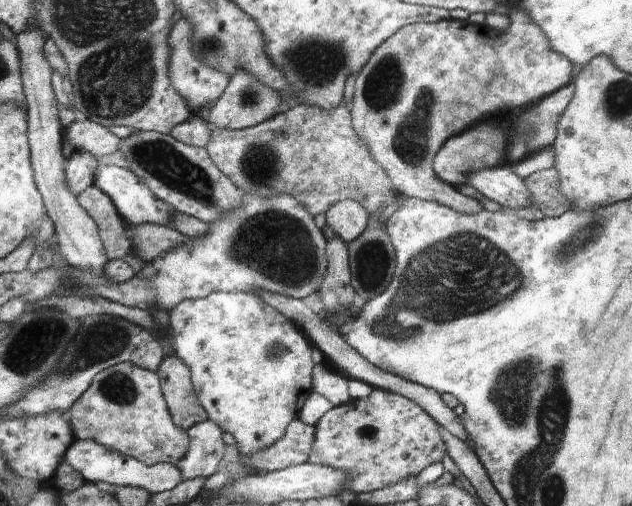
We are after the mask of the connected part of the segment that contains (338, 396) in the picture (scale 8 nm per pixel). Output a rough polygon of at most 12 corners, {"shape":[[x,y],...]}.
{"shape":[[313,369],[313,393],[333,406],[352,397],[348,378],[336,370]]}

